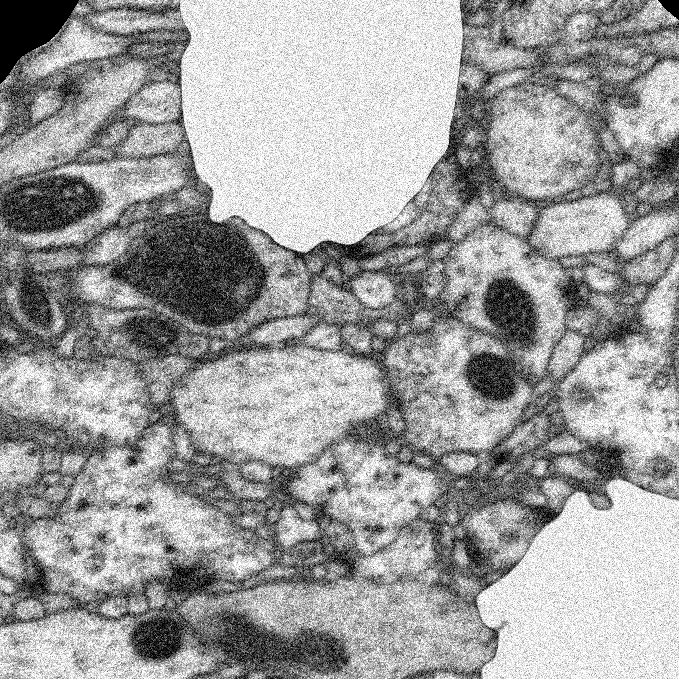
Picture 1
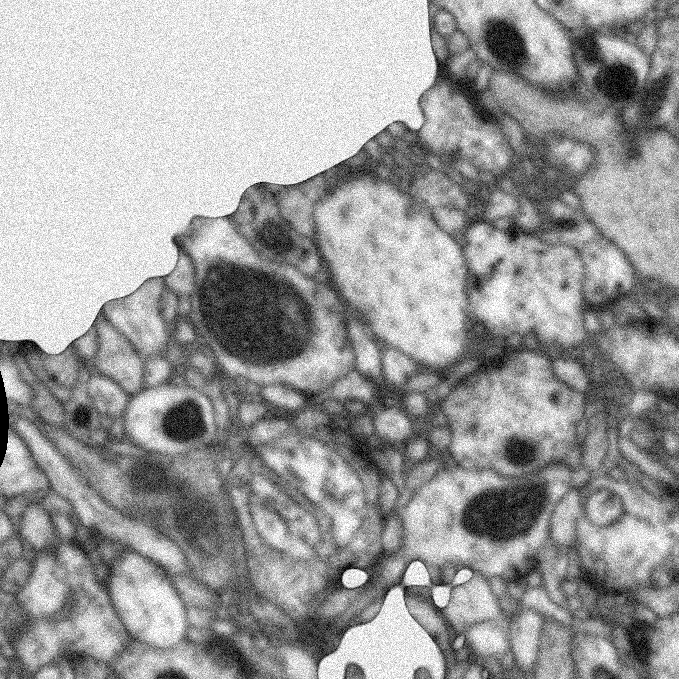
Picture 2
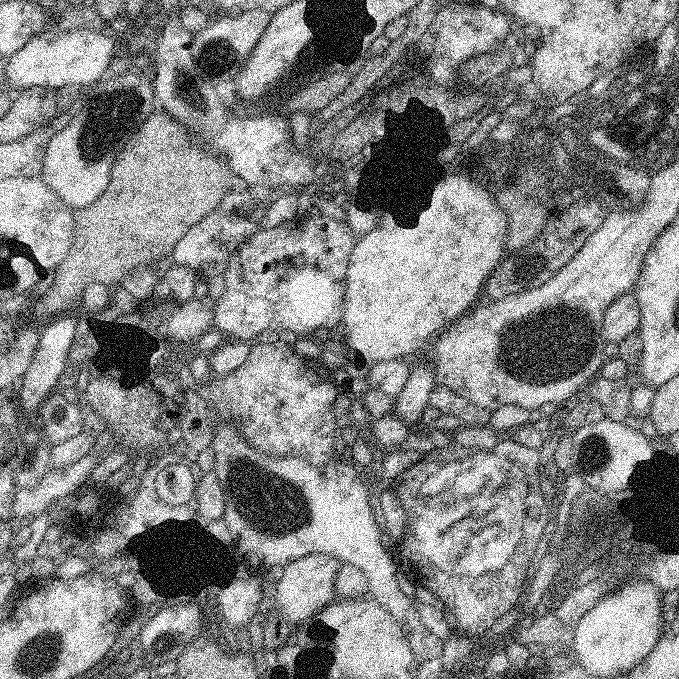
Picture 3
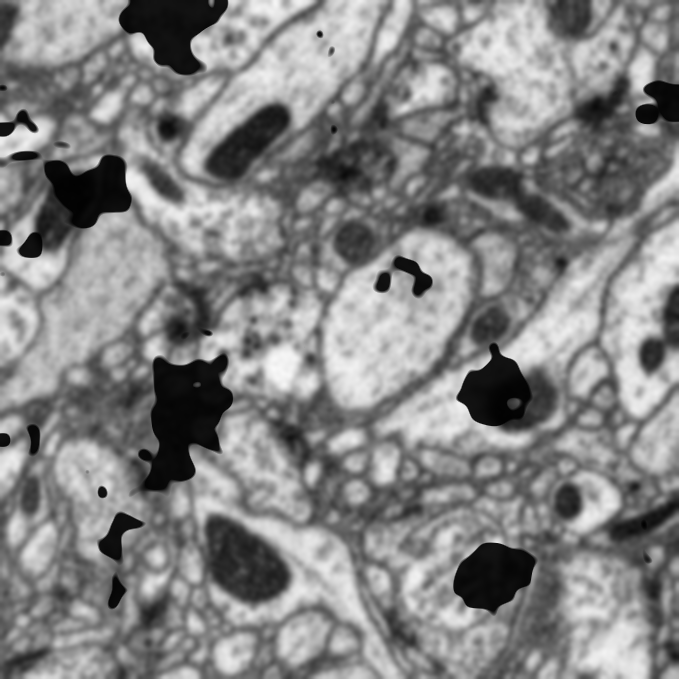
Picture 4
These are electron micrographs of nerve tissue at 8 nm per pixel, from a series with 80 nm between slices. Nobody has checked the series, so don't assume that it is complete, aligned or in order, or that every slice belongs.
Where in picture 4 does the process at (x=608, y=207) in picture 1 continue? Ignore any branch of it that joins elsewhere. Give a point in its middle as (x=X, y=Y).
(x=304, y=637)

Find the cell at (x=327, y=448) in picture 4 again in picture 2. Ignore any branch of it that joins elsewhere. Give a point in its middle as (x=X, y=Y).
(x=396, y=367)

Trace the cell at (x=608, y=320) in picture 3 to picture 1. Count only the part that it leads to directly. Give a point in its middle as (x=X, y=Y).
(x=109, y=244)

